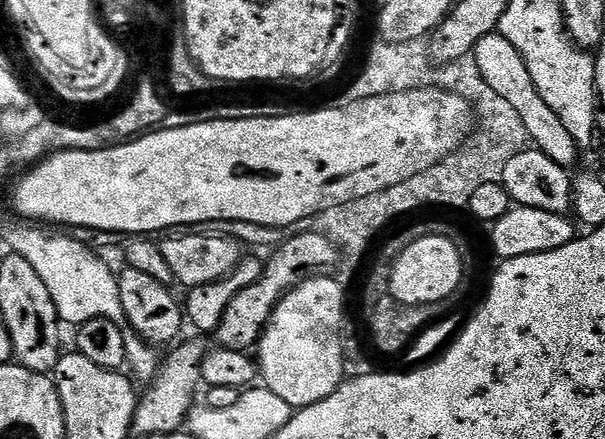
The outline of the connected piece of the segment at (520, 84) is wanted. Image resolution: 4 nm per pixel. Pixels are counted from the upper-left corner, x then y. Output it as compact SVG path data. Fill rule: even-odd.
M494 31L482 38L482 42L478 42L474 55L478 70L482 70L482 78L488 83L490 90L494 90L494 94L502 94L502 98L506 98L506 102L510 102L510 106L518 110L518 118L522 118L526 126L529 141L561 167L567 170L575 169L582 156L581 149L576 140L570 138L566 126L562 126L562 118L558 118L558 114L554 114L554 110L550 110L550 106L542 102L542 94L538 94L533 80L530 79L530 70L526 70L522 54L518 54L518 50L514 50L514 46L510 46L510 42L506 42L506 38L502 38L499 31Z

